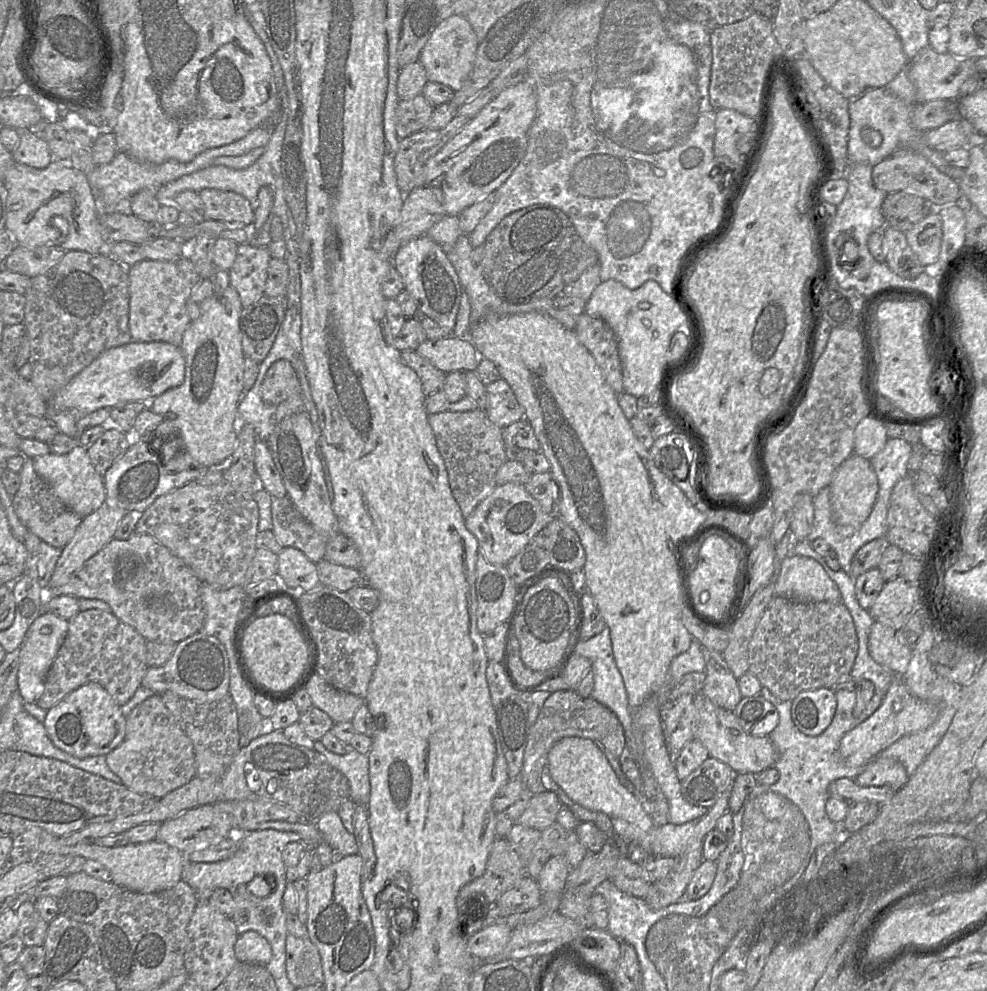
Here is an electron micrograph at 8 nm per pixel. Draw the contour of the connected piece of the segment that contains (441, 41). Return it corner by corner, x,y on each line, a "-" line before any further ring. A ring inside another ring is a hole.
453,15
439,21
418,61
422,64
429,82
442,83
456,92
462,88
473,69
479,44
470,23
462,16

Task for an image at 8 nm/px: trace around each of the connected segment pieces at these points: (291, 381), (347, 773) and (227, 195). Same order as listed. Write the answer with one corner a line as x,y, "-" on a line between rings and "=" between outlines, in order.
285,359
273,363
262,382
262,400
268,405
279,405
296,394
300,394
300,382
292,364
=
320,740
314,741
313,749
322,754
331,766
348,779
351,800
356,805
368,807
370,798
368,755
354,749
345,755
338,755
329,751
=
203,189
198,194
205,206
205,220
222,221
234,226
253,224
255,211
241,194
219,189

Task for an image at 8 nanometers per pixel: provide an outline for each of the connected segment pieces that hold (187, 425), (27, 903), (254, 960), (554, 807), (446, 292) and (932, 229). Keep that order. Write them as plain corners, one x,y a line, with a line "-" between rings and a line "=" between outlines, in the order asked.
229,285
222,293
214,293
201,303
201,314
186,329
180,346
185,358
183,383
156,397
150,409
174,422
179,429
186,451
198,463
206,467
224,466
235,451
238,439
238,406
245,395
244,353
240,316
242,304
237,290
=
23,898
15,907
19,919
16,935
23,944
29,946
43,946
49,923
43,920
35,909
34,900
=
247,931
238,936
234,946
238,962
266,966
272,957
269,942
255,931
=
545,791
535,794
517,823
529,828
544,830
556,822
562,804
555,792
=
423,235
403,243
393,257
393,265
401,276
404,289
416,302
418,313
453,332
462,287
447,252
429,236
=
939,214
924,217
905,235
909,246
924,267
937,266
942,243
942,220

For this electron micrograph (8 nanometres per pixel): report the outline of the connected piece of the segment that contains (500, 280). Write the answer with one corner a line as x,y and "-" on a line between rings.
534,204
507,215
490,232
483,246
483,259
480,262
483,276
495,294
510,304
524,304
535,299
553,298
556,295
562,294
565,286
574,282
588,267
598,263
596,251
581,239
569,217
561,209
550,204

